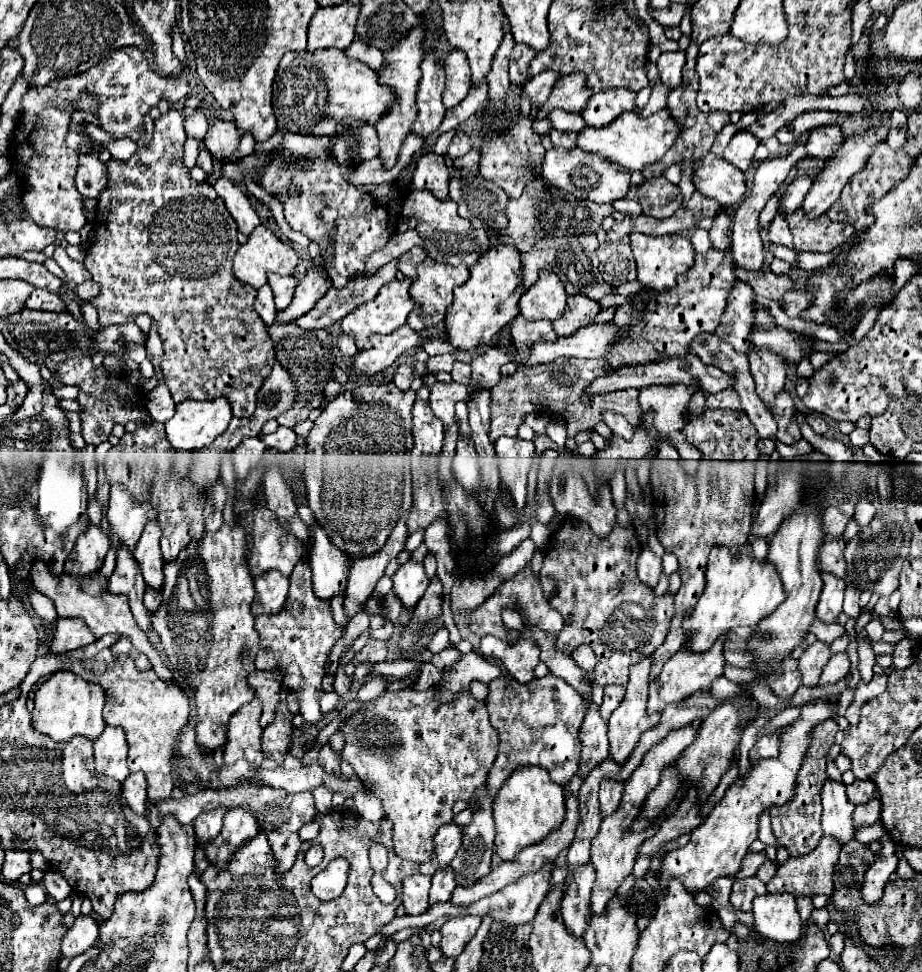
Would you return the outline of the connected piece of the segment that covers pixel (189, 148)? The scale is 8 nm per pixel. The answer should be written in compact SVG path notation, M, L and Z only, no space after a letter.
M187 137L184 143L183 162L187 168L195 166L195 160L199 155L199 142L197 139Z

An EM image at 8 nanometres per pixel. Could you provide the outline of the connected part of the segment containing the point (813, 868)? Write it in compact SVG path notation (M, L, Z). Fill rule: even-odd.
M827 836L821 838L821 844L805 856L791 856L785 864L777 868L777 874L767 882L767 890L771 894L777 892L789 892L793 896L817 896L825 894L829 896L833 890L833 862L831 860L831 848L833 856L841 850L841 844L837 840L827 840Z

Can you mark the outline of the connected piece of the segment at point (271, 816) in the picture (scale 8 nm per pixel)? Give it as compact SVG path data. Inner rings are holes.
M245 780L241 782L237 788L233 790L201 790L193 796L181 796L179 798L179 812L175 812L175 818L179 820L179 824L191 824L201 812L205 810L215 810L217 806L245 806L255 810L257 820L261 824L261 830L271 834L277 834L277 844L271 844L275 850L275 858L279 860L279 872L285 872L287 868L291 868L291 864L295 862L295 856L299 852L301 840L299 840L299 828L303 824L307 824L307 814L309 814L309 822L311 816L317 814L315 804L313 804L313 794L311 792L301 792L301 794L289 794L283 790L273 790L269 786L261 786L253 780Z

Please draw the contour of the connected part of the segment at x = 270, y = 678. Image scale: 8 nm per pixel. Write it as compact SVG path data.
M253 670L247 676L249 686L255 690L255 696L263 704L263 714L259 724L265 728L271 722L271 716L275 714L275 704L279 702L279 688L281 688L283 676L277 670Z

